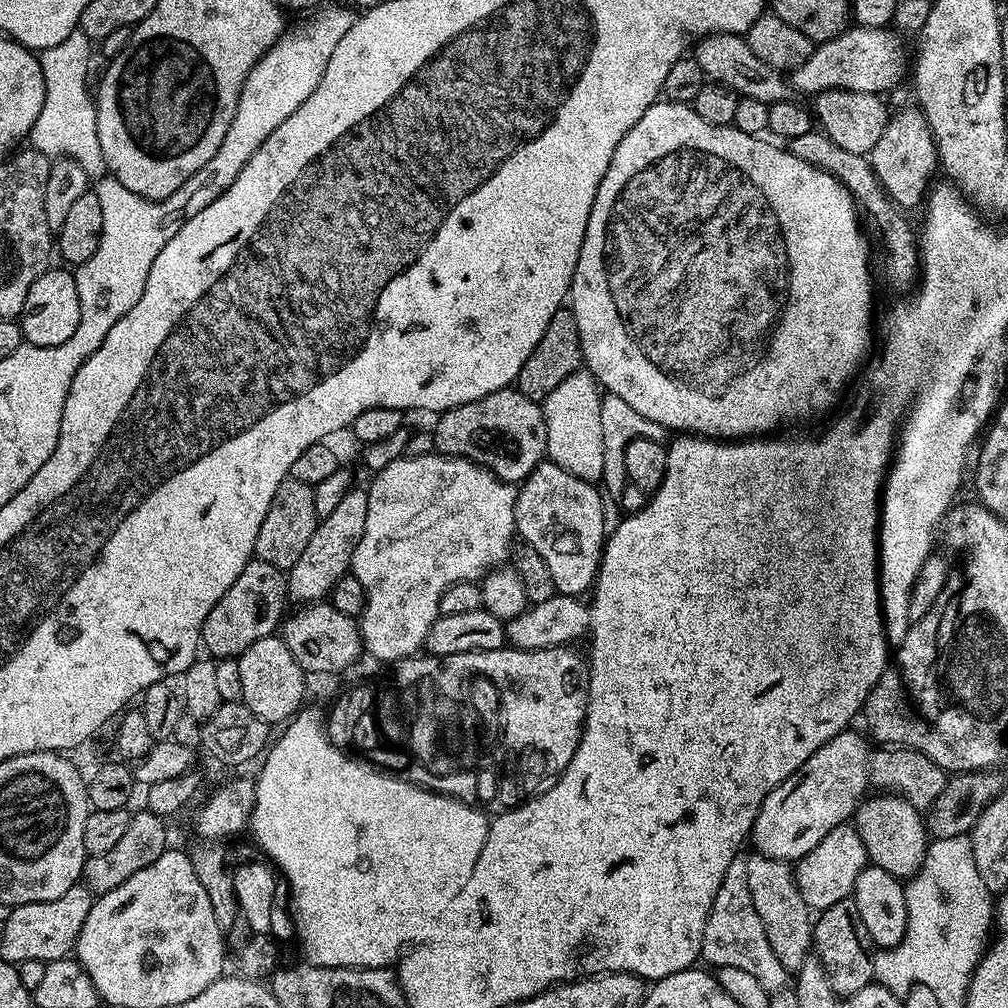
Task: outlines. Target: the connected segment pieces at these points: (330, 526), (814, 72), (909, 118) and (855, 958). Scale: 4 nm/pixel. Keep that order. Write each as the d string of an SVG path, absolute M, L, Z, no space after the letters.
M353 486L338 502L331 514L326 514L317 523L314 534L302 550L302 558L294 562L292 568L287 569L286 579L288 581L288 595L296 602L320 602L324 596L340 579L349 575L352 566L352 555L362 538L362 530L366 530L366 506L368 505L368 494L363 487Z
M849 27L841 36L833 40L817 43L812 49L810 58L802 66L793 68L790 73L790 84L800 92L815 94L831 88L858 90L885 94L896 88L910 72L910 52L904 49L901 37L888 28Z
M912 106L897 116L895 113L889 119L886 130L882 130L882 138L874 142L870 159L880 185L901 209L909 210L908 208L914 207L919 200L921 203L927 197L936 168L938 172L940 155L936 152L936 140L932 136L928 120L919 107Z
M851 899L823 909L815 917L812 946L815 959L828 971L828 980L837 997L847 998L873 983L873 953L868 952L870 944L865 937L864 927L860 925L860 919L856 917L856 909L853 908Z

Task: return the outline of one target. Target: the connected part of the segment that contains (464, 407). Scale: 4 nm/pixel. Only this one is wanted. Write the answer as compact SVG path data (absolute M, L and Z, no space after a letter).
M512 386L441 412L437 420L440 421L434 427L432 437L439 455L472 460L513 486L524 481L541 464L548 451L543 407Z

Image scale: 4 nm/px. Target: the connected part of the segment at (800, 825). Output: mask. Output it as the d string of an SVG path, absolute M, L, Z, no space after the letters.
M845 730L838 733L830 742L823 744L790 778L783 780L773 792L765 798L756 816L756 821L750 833L750 844L753 844L755 851L762 856L768 856L771 860L782 860L795 862L810 854L830 830L834 830L840 824L847 824L853 819L854 813L865 799L864 791L870 788L868 779L868 758L870 747L853 730Z

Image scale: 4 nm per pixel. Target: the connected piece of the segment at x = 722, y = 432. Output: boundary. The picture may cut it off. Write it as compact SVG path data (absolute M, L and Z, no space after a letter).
M657 102L649 106L646 114L642 114L642 118L638 118L638 122L634 122L632 129L624 135L622 142L618 142L618 146L614 150L614 158L610 158L610 166L598 186L598 194L594 198L594 206L590 210L590 218L586 222L586 234L582 238L582 250L578 254L570 289L570 304L572 300L570 311L580 339L580 355L587 371L591 372L596 383L605 393L612 393L618 398L622 398L622 401L632 406L642 418L662 425L665 430L672 431L673 428L676 434L719 438L729 442L737 438L760 438L765 434L775 433L772 431L783 420L792 420L795 416L816 416L819 412L834 407L836 399L843 394L848 379L856 371L857 375L861 371L862 365L869 359L868 351L872 348L872 268L868 265L870 240L862 227L861 213L856 207L855 200L846 190L846 186L842 186L842 182L838 182L838 178L834 178L826 170L798 158L794 153L788 151L787 147L776 144L767 144L764 138L751 136L731 126L714 126L710 122L702 122L702 118L698 118L696 111L689 105Z

